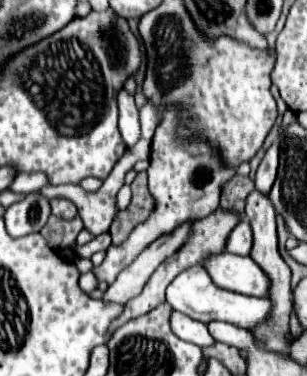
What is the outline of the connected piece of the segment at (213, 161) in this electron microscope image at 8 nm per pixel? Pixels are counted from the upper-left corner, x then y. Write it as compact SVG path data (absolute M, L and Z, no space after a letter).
M166 110L164 120L156 128L154 140L152 140L152 156L150 156L150 168L148 168L148 188L154 196L154 210L150 212L148 220L138 224L136 230L128 236L128 240L120 246L110 246L106 252L106 258L100 266L94 268L94 274L98 280L106 280L108 284L114 282L114 278L130 266L134 258L154 240L158 240L162 234L174 232L184 222L200 220L208 214L212 214L218 208L220 202L220 190L222 186L234 176L234 168L222 166L216 152L206 146L206 142L182 142L176 136L178 126L178 114L176 110Z

